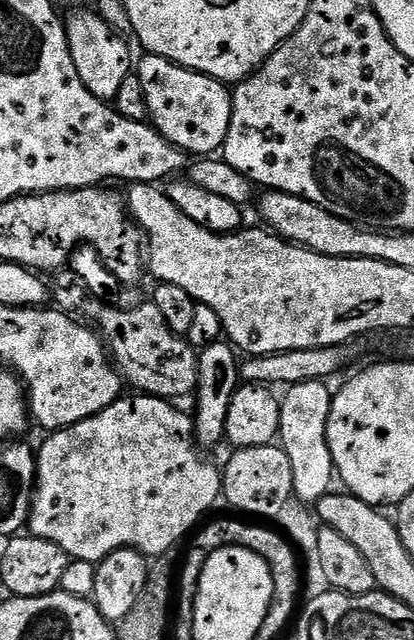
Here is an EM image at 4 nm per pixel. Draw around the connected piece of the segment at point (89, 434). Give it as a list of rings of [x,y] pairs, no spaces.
[[[123,396],[104,408],[96,416],[88,420],[80,420],[80,424],[66,426],[62,430],[53,431],[50,438],[42,447],[36,450],[36,473],[34,475],[34,503],[30,509],[28,530],[35,538],[52,540],[52,544],[60,544],[64,552],[72,560],[100,563],[112,552],[117,550],[139,550],[147,556],[157,556],[173,551],[174,545],[185,536],[189,535],[203,521],[202,514],[206,514],[214,506],[214,501],[223,497],[222,470],[214,467],[200,449],[200,443],[194,433],[194,419],[189,413],[177,410],[173,401],[164,398],[151,398],[149,396]]]

